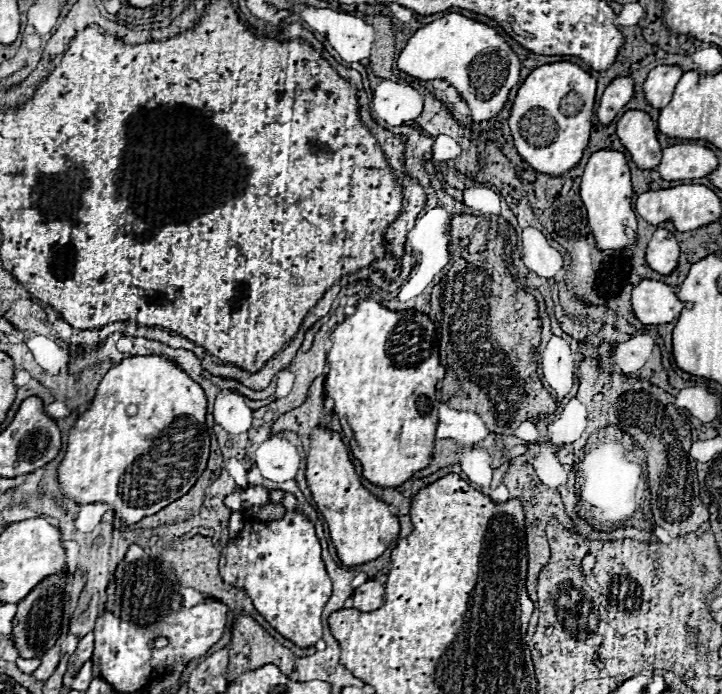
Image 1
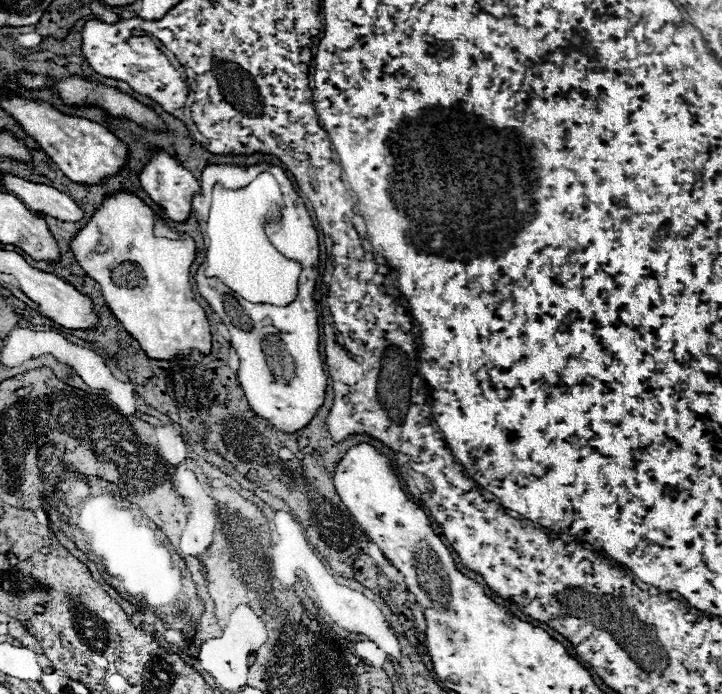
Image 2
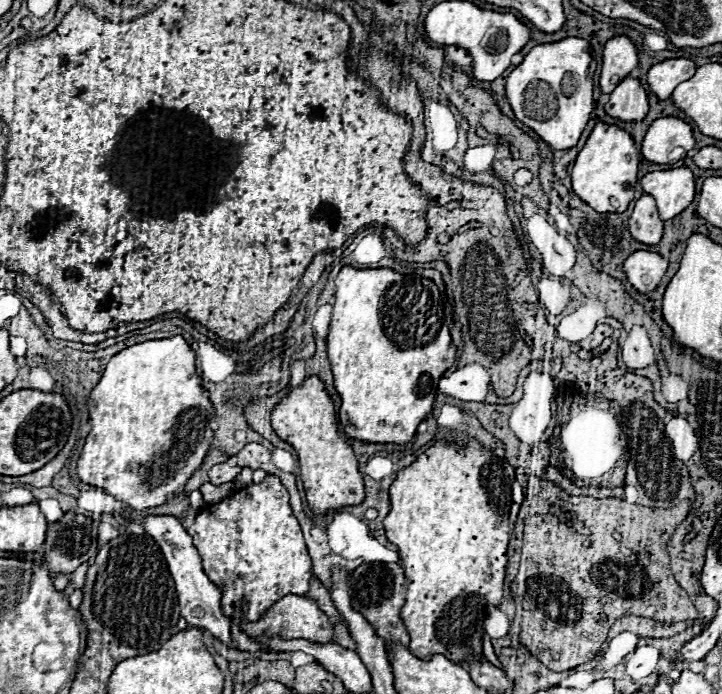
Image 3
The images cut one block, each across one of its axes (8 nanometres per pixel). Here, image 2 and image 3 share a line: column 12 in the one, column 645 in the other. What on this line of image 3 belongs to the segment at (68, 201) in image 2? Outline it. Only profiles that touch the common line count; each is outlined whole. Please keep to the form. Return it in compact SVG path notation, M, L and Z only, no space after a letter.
M688 168L650 172L640 180L644 194L654 196L660 218L670 220L684 212L696 194L694 176Z

